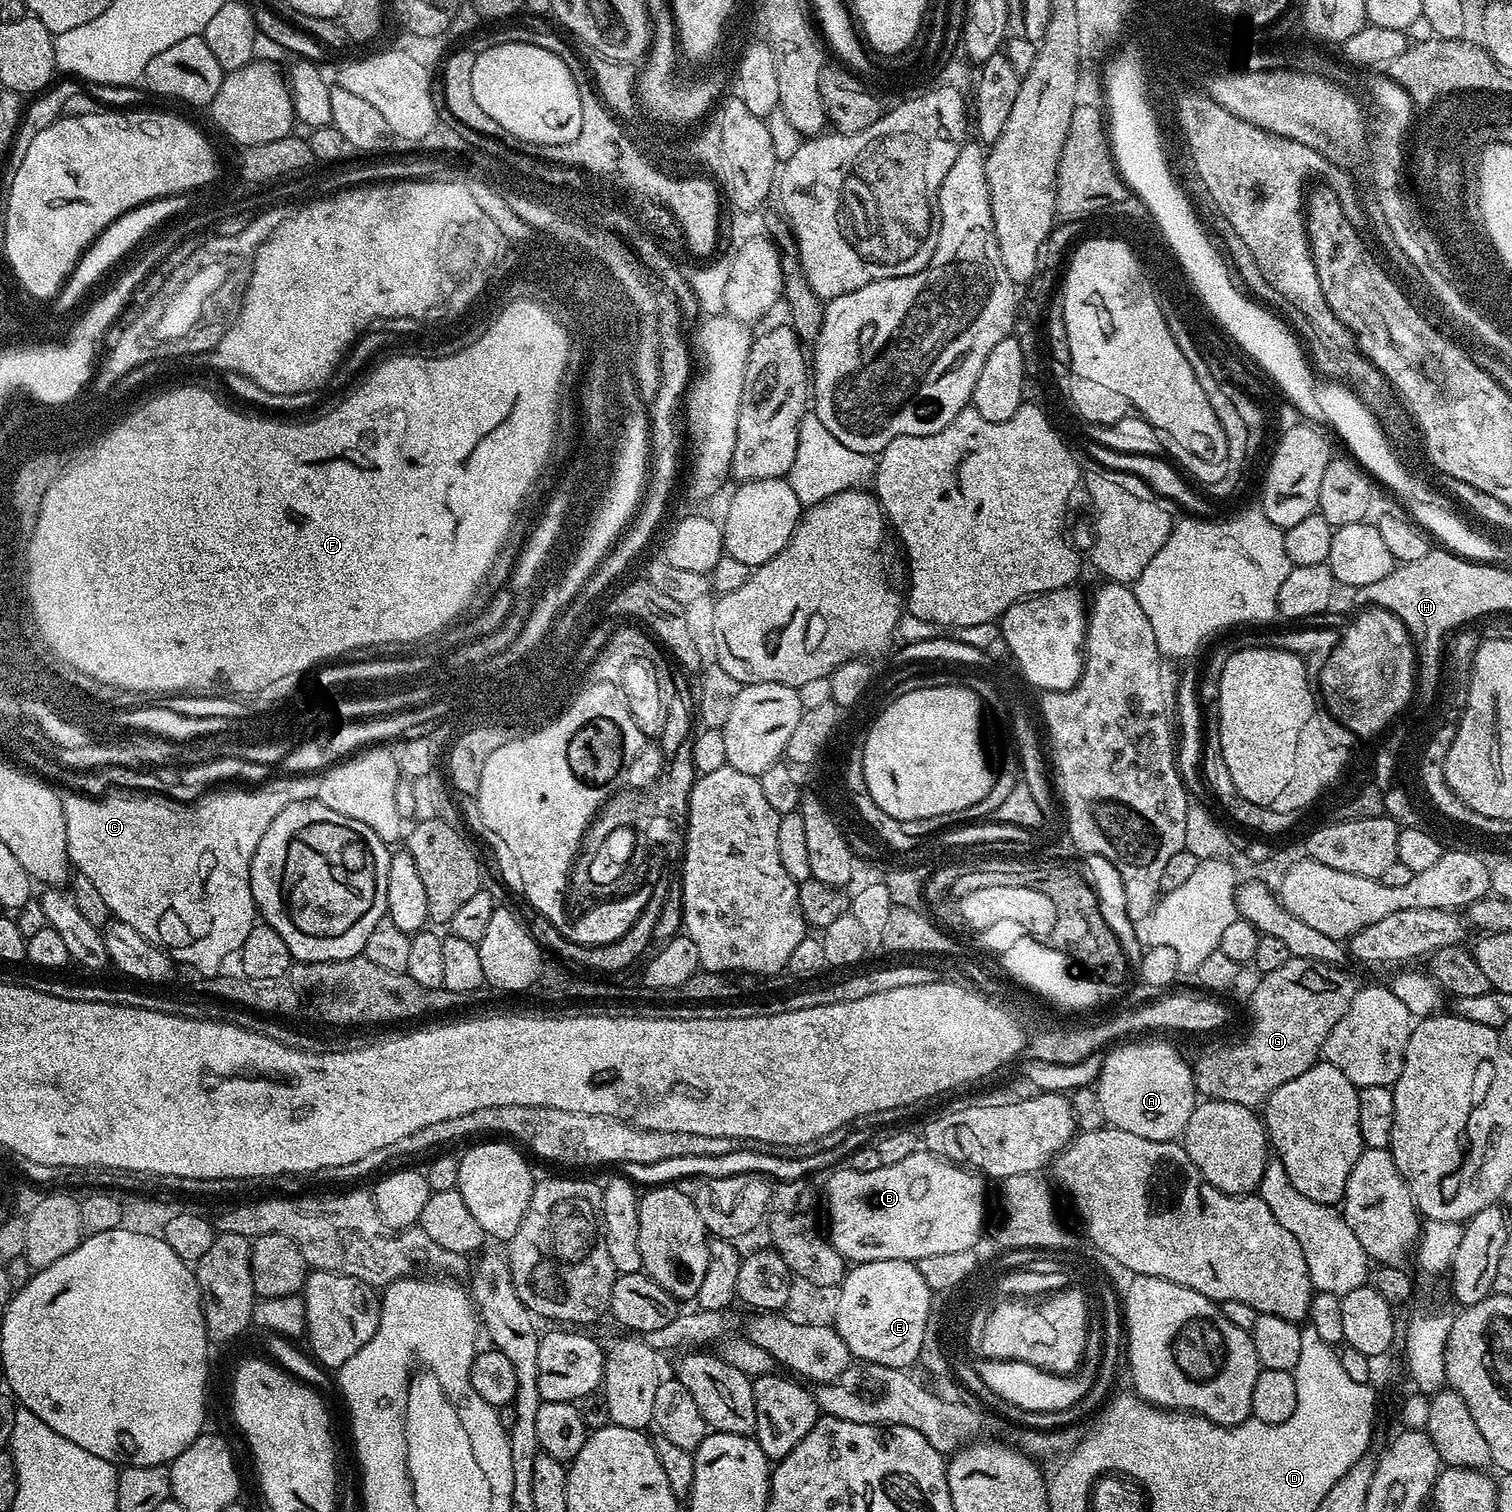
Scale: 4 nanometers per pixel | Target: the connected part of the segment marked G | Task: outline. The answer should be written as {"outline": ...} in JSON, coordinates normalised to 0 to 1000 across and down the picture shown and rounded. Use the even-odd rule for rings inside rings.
{"outline":[[[853,632],[852,636],[845,639],[845,642],[835,644],[828,656],[828,662],[825,664],[825,669],[828,671],[825,683],[818,690],[796,696],[790,701],[788,712],[792,723],[800,728],[816,729],[830,733],[838,729],[845,718],[851,718],[853,713],[858,713],[858,710],[866,708],[866,705],[874,700],[880,681],[885,679],[885,673],[888,673],[888,671],[893,668],[893,663],[896,663],[898,649],[890,641],[889,639],[872,636],[869,634]]]}

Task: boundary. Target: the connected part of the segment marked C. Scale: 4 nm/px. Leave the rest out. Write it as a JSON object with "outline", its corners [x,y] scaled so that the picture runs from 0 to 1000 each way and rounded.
{"outline":[[[196,512],[192,515],[188,515],[190,516],[180,516],[178,519],[175,519],[173,521],[167,521],[165,524],[143,524],[146,522],[140,522],[137,525],[132,527],[132,529],[128,529],[126,530],[122,530],[121,529],[112,529],[110,526],[104,526],[103,525],[74,525],[71,528],[62,528],[60,526],[52,526],[50,525],[45,525],[42,527],[42,530],[42,538],[44,538],[44,557],[45,558],[45,567],[47,571],[47,573],[50,575],[51,577],[56,579],[58,581],[60,581],[60,583],[62,583],[63,587],[67,591],[68,596],[70,597],[70,599],[72,600],[73,605],[76,608],[83,610],[86,612],[89,612],[89,615],[91,615],[91,618],[94,618],[98,621],[101,624],[103,624],[104,627],[108,628],[112,632],[114,633],[114,636],[118,636],[119,635],[122,638],[125,638],[130,643],[133,643],[134,645],[136,646],[136,647],[140,647],[146,642],[146,640],[148,638],[148,634],[151,632],[158,630],[160,623],[163,623],[163,618],[165,618],[167,612],[170,610],[171,604],[169,602],[169,597],[167,593],[167,589],[165,589],[165,570],[168,567],[168,562],[171,562],[171,557],[173,557],[173,552],[176,552],[176,546],[179,546],[179,544],[181,544],[181,541],[184,541],[184,538],[187,538],[187,536],[192,530],[199,528],[200,525],[206,525],[208,524],[209,519],[210,518],[210,514],[206,512]]]}

